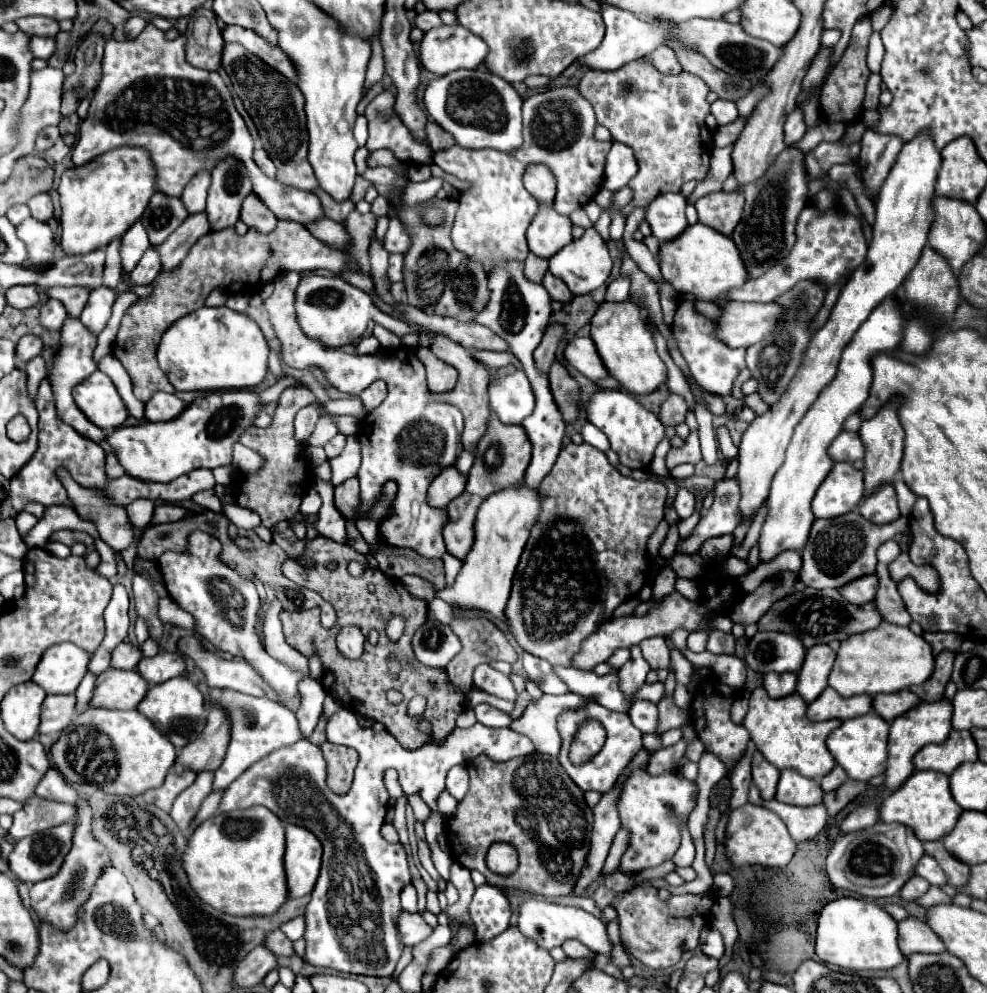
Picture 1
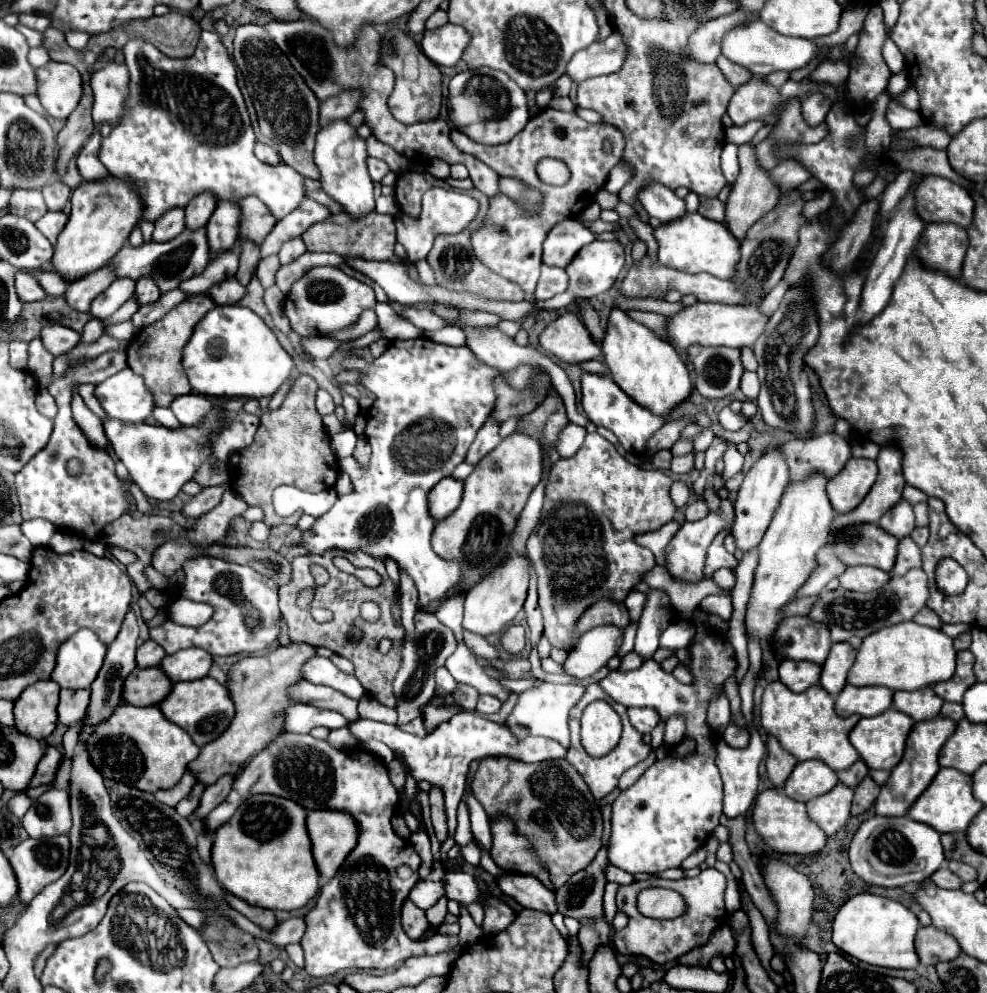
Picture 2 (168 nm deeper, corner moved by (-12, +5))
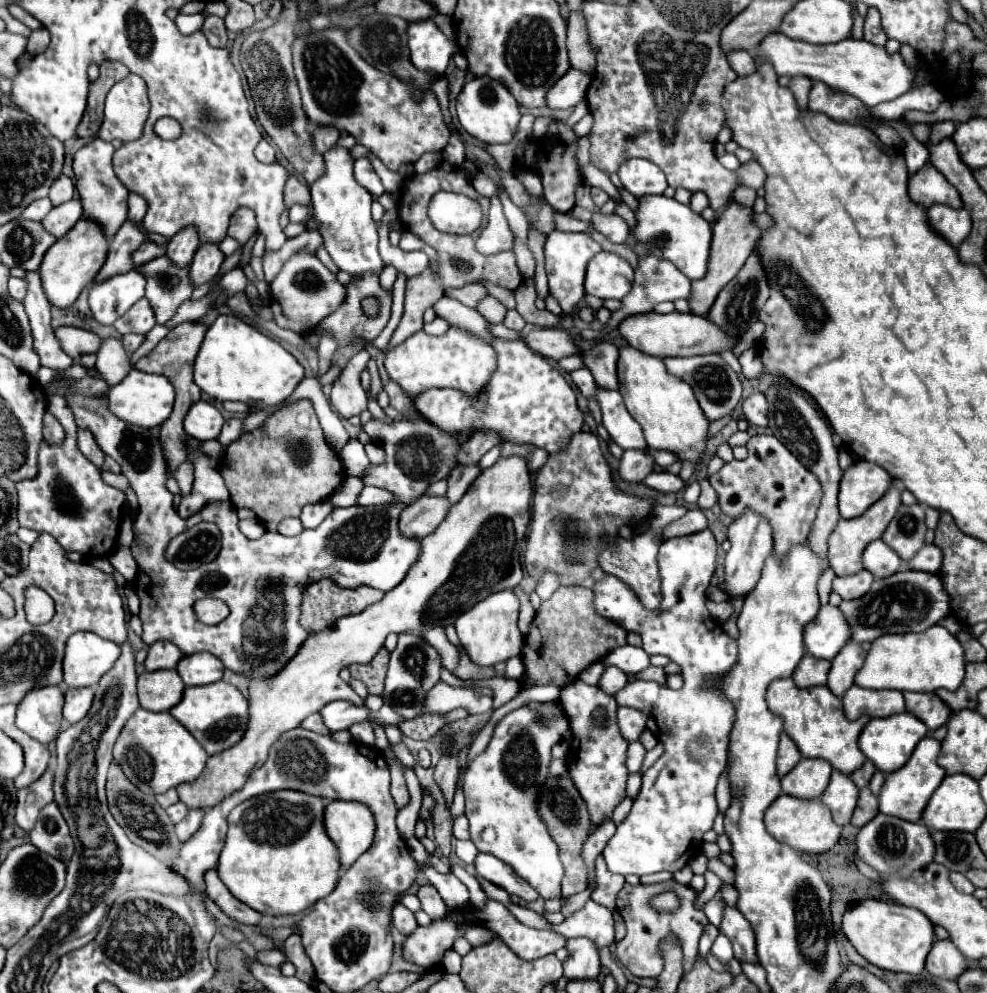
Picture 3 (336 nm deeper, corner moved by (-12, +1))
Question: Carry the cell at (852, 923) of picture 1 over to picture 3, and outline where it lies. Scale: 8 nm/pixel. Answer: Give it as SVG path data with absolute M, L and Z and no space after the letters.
M863 900L851 906L843 916L843 934L855 946L855 950L867 958L871 964L891 970L891 972L907 972L921 974L925 968L925 958L935 942L935 930L931 920L919 912L917 908L901 906L895 902L883 900Z

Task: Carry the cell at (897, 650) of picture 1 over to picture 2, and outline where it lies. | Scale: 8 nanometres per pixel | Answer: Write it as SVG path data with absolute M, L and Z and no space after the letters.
M913 620L907 622L899 622L893 624L889 628L881 628L879 632L869 634L863 644L857 650L857 658L855 664L851 666L849 674L847 674L847 682L853 686L885 686L893 691L897 690L917 690L933 684L933 682L941 682L941 680L949 680L955 672L955 648L953 648L953 638L945 636L941 630L929 628L929 626L921 626Z

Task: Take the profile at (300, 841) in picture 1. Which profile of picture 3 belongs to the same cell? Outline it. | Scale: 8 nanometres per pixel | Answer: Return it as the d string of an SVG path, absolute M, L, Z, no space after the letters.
M333 800L325 808L325 828L339 848L343 866L351 866L371 846L375 818L365 804Z

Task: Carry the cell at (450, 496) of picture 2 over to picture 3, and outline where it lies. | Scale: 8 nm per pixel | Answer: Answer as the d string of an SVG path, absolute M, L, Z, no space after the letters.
M419 498L401 512L399 532L405 538L425 538L437 530L451 504L445 498Z

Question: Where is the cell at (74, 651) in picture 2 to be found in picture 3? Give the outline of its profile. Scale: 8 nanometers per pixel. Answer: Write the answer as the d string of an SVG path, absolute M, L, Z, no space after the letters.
M91 632L73 634L67 642L63 660L65 684L71 688L97 686L99 678L113 668L119 654L121 646L111 640Z

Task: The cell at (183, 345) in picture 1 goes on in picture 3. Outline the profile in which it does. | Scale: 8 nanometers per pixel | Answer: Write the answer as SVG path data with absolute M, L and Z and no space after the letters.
M235 314L217 316L207 328L195 360L195 384L203 392L215 400L237 400L251 408L265 408L287 400L303 376L305 370L295 356Z

